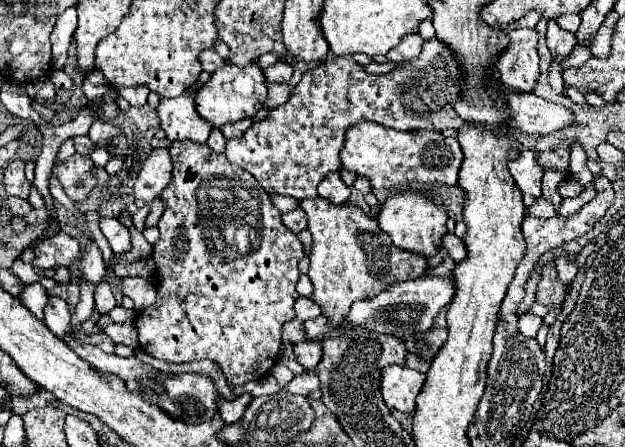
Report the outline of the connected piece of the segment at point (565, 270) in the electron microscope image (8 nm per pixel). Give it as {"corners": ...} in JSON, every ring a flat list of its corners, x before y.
{"corners":[[561,255,555,263,555,269,557,269,557,275,559,275,559,281,563,285,569,285,577,273,577,265,575,265,575,257,571,255]]}

